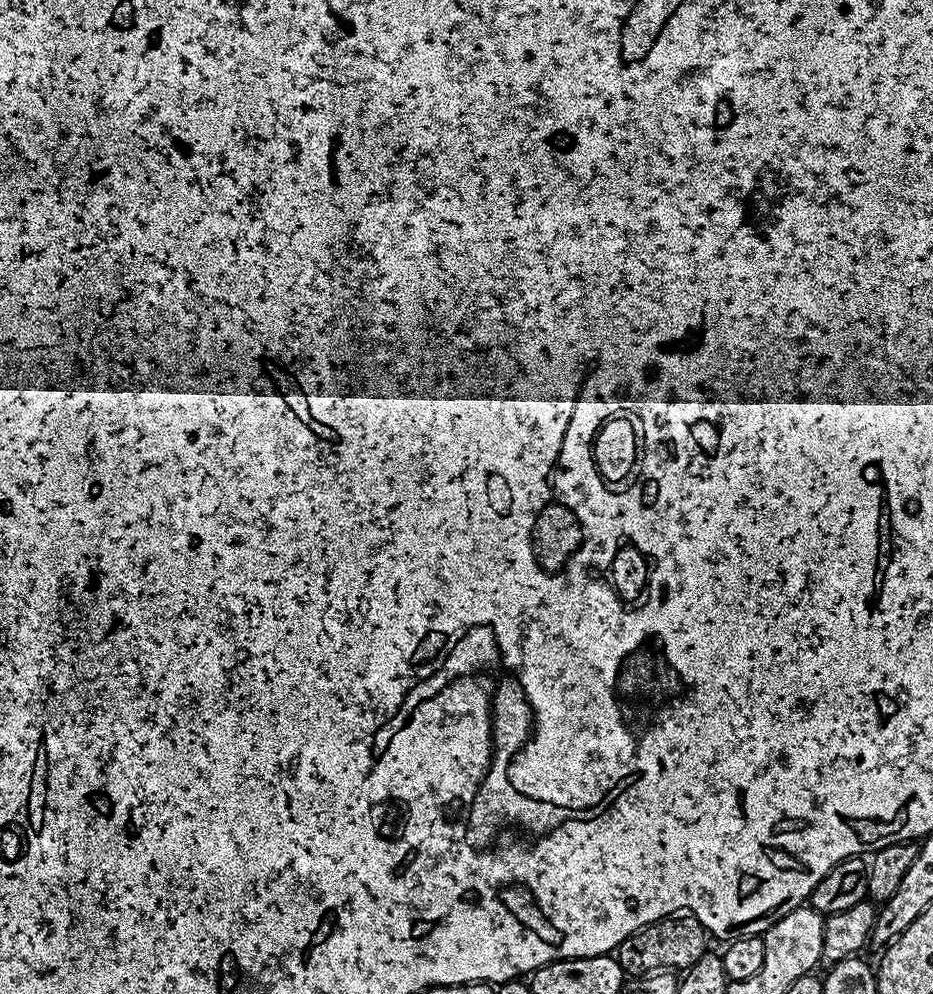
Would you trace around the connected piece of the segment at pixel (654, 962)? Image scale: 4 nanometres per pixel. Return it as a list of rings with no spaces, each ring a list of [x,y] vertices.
[[[691,914],[667,916],[658,922],[640,928],[630,938],[620,943],[614,955],[620,961],[620,968],[632,978],[639,978],[661,970],[687,970],[709,951],[709,933],[704,931],[702,922]]]

